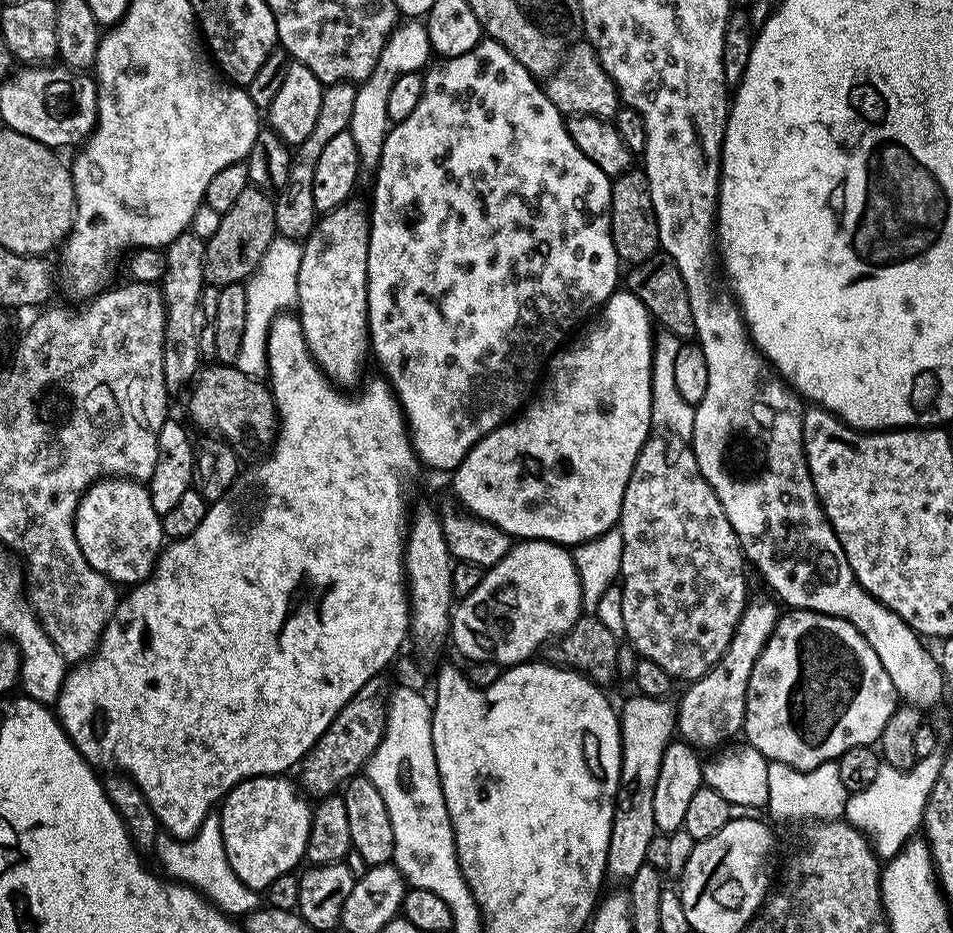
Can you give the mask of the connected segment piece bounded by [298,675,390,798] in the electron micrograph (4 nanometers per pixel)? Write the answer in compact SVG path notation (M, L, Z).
M378 675L366 682L366 686L362 686L362 690L358 690L358 694L354 694L354 698L346 702L334 722L330 722L328 731L320 735L318 742L314 742L314 746L300 761L298 784L309 797L333 795L337 790L343 789L349 778L359 776L367 769L368 759L372 757L374 750L378 750L386 730L390 684L384 679L383 675Z

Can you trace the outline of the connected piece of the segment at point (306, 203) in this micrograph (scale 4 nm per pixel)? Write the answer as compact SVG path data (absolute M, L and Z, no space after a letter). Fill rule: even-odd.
M352 82L329 84L324 89L322 106L318 109L318 122L314 122L314 130L306 137L306 142L295 145L292 152L290 178L286 178L286 186L282 186L274 196L274 222L276 231L283 239L303 241L316 227L318 213L314 206L314 166L318 166L318 158L325 146L334 139L334 134L342 134L348 130L350 113L354 111L354 98L357 85Z

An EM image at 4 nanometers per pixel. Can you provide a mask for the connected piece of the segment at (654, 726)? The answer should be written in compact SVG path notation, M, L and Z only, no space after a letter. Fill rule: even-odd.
M632 694L632 697L624 704L624 709L621 707L618 712L618 719L620 721L620 785L616 791L616 809L612 815L612 829L610 830L610 846L608 847L608 871L607 875L612 876L616 880L621 880L621 882L627 881L634 874L638 874L638 870L646 863L648 859L646 858L646 850L650 850L650 838L657 836L658 831L654 822L654 790L655 782L658 780L659 766L663 760L664 751L666 750L668 744L671 744L674 740L674 733L676 732L676 708L674 707L673 701L671 704L671 699L665 698L659 700L658 698L646 698L645 696L639 694Z

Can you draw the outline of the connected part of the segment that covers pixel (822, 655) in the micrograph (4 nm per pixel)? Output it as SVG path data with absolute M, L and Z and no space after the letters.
M793 608L785 611L785 613L781 620L777 619L775 621L770 638L766 642L762 654L758 654L758 658L754 662L754 670L748 679L746 714L744 715L742 736L747 743L754 746L754 750L761 752L771 763L785 764L799 772L809 772L823 764L831 764L838 761L840 756L846 754L848 750L854 747L875 745L880 739L882 730L886 730L886 722L890 722L890 718L896 713L898 697L894 686L890 682L890 674L886 674L886 666L882 666L882 662L878 662L878 654L874 654L874 649L871 648L870 642L866 642L866 638L862 638L860 631L854 626L850 626L850 622L846 622L837 616L811 612L805 608Z

